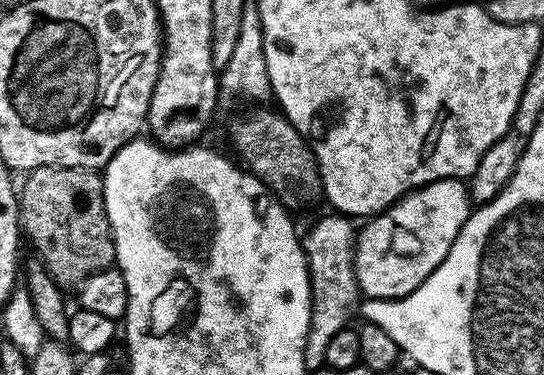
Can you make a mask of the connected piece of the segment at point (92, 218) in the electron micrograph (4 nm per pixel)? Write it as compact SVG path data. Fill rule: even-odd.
M47 165L46 167L38 167L31 170L27 174L28 182L25 183L24 189L19 190L20 212L22 214L22 233L32 245L36 245L35 256L44 263L44 270L49 273L56 281L56 284L61 287L79 287L87 277L95 273L102 272L103 269L113 268L116 259L116 248L112 242L112 228L108 225L108 216L106 215L106 207L104 206L104 178L99 172L91 169L57 169L55 165Z

